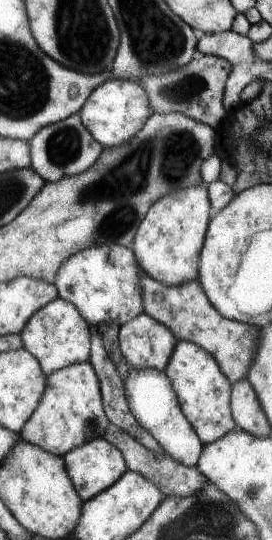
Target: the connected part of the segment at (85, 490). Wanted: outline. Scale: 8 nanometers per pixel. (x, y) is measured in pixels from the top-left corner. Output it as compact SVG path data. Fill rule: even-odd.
M104 438L82 443L72 451L65 453L62 459L64 459L68 475L76 487L76 493L80 495L83 502L91 500L95 495L116 483L116 480L120 479L127 470L122 452Z

